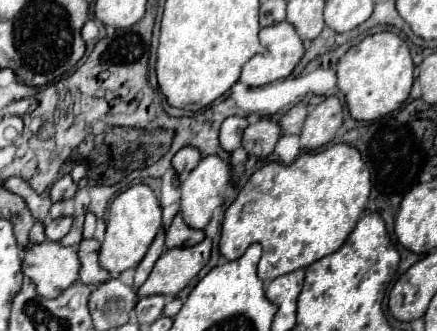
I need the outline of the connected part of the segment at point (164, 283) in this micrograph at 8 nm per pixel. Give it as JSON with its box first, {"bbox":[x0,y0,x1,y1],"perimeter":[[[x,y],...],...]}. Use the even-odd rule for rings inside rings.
{"bbox":[138,237,212,297],"perimeter":[[[206,237],[194,247],[168,249],[156,261],[150,277],[138,289],[140,297],[148,295],[172,295],[176,297],[208,263],[212,241]]]}

